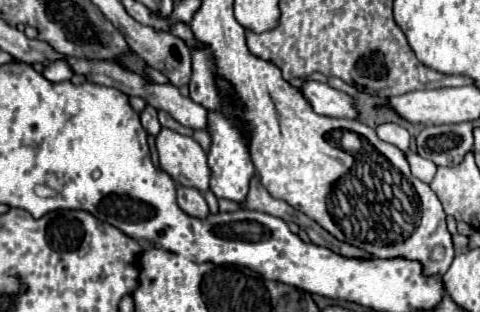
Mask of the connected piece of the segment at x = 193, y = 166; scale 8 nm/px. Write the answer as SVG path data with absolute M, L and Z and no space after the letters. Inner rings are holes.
M161 129L157 135L159 165L179 185L193 187L201 193L209 191L211 169L207 165L207 153L193 137L179 135L171 129Z

